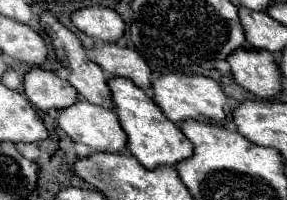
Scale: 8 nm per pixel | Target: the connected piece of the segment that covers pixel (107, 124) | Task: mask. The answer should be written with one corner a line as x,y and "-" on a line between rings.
83,99
69,109
59,111
59,127
75,141
91,149
91,153
123,153
127,149
127,133
119,125
119,117

